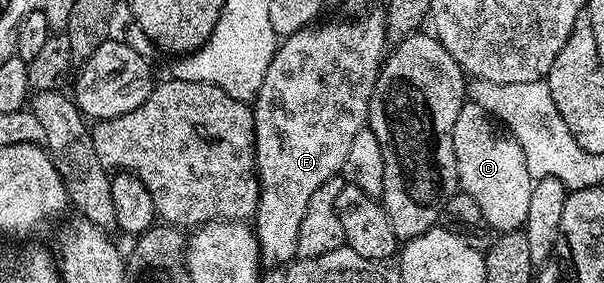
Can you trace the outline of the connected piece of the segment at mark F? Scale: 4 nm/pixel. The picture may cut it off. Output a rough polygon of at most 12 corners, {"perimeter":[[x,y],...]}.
{"perimeter":[[386,28],[277,45],[252,115],[260,261],[283,267],[365,129]]}

